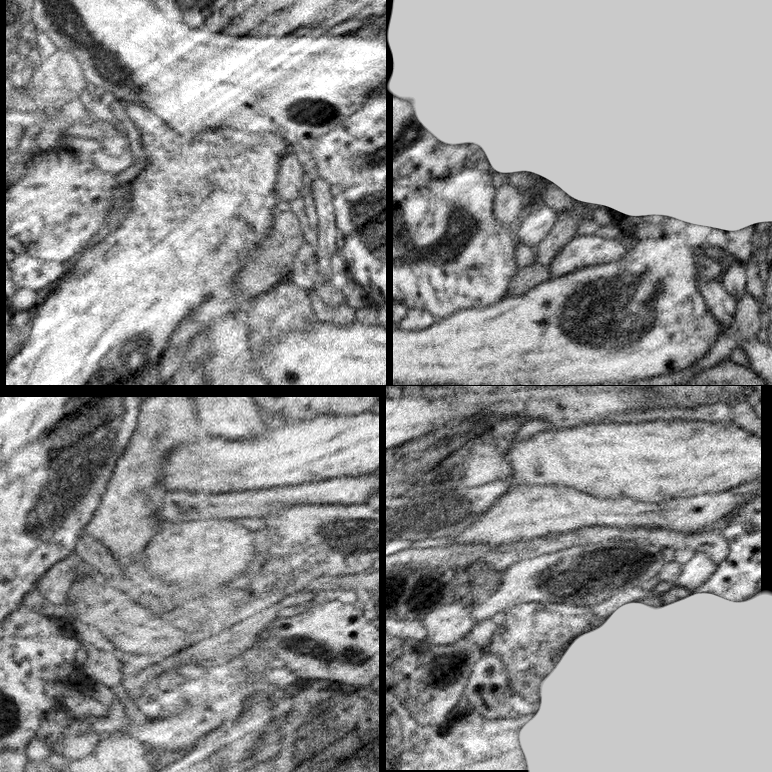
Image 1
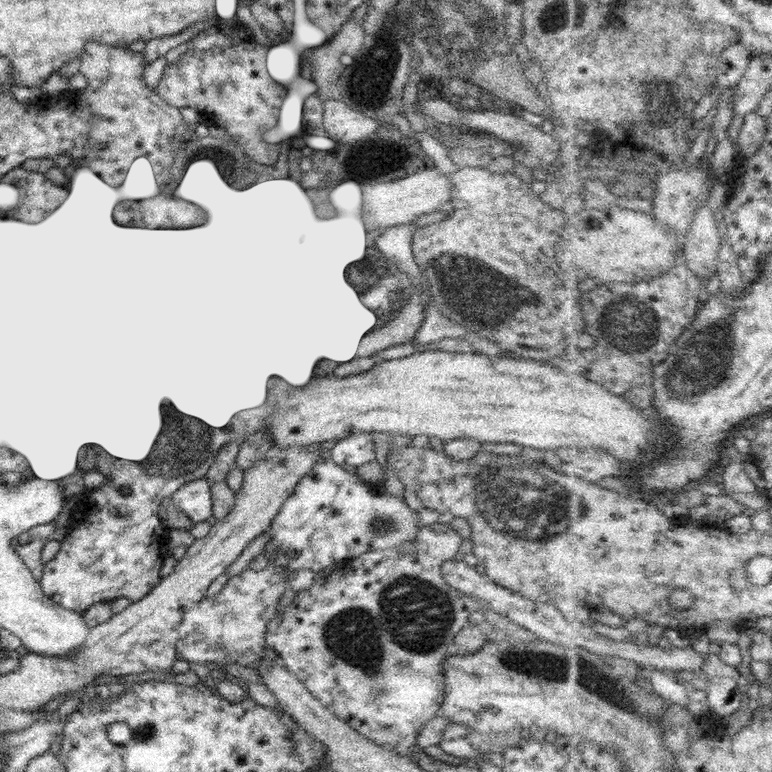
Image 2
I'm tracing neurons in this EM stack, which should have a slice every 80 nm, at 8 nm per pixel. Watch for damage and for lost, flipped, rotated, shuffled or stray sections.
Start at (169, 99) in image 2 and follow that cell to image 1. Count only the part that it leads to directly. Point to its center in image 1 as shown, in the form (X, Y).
(536, 641)

